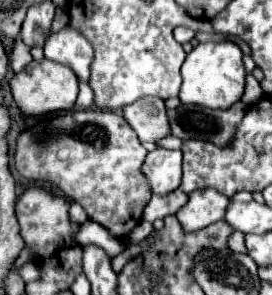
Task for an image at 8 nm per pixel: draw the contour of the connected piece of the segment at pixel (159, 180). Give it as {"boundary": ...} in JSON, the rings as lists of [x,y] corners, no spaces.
{"boundary":[[[156,148],[146,154],[142,164],[142,174],[146,176],[152,194],[168,194],[180,186],[182,176],[182,152]]]}

